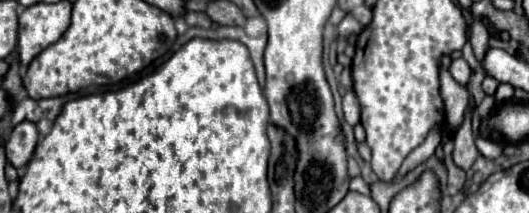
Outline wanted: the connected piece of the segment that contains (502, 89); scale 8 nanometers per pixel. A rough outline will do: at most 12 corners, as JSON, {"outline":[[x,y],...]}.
{"outline":[[499,84],[495,104],[513,100],[513,86]]}

